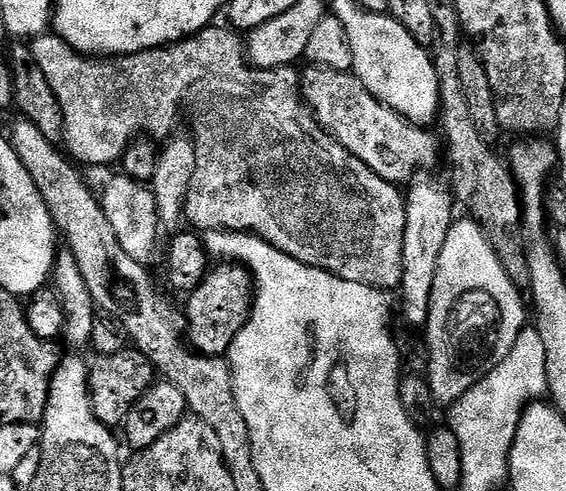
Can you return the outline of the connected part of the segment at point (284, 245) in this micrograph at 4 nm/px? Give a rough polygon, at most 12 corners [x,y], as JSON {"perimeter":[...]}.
{"perimeter":[[227,26],[30,46],[77,164],[188,114],[187,222],[403,281],[405,192]]}

